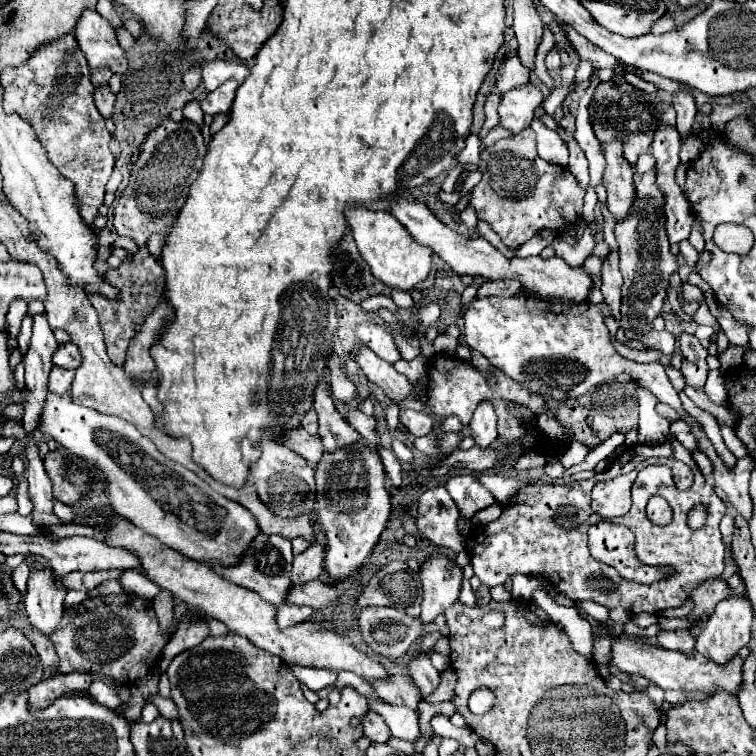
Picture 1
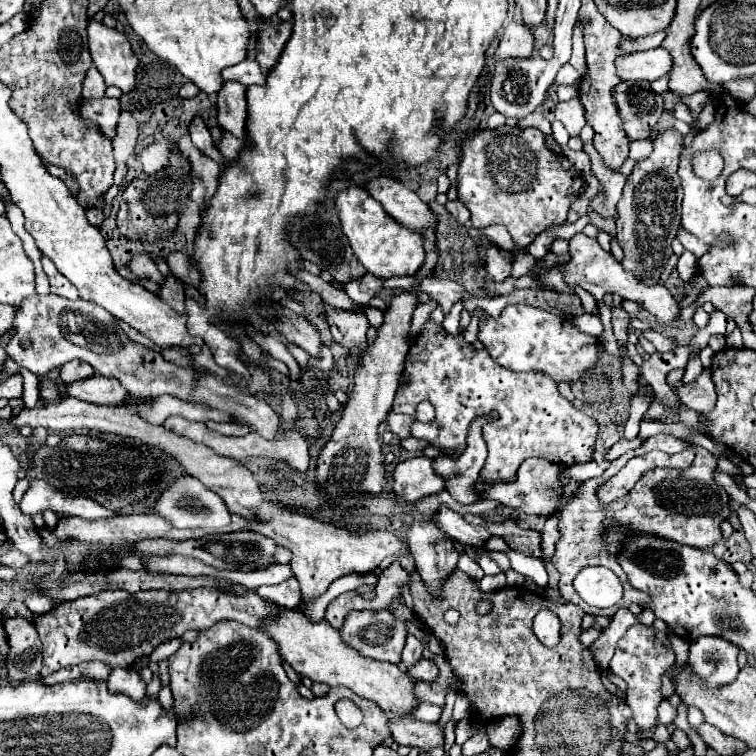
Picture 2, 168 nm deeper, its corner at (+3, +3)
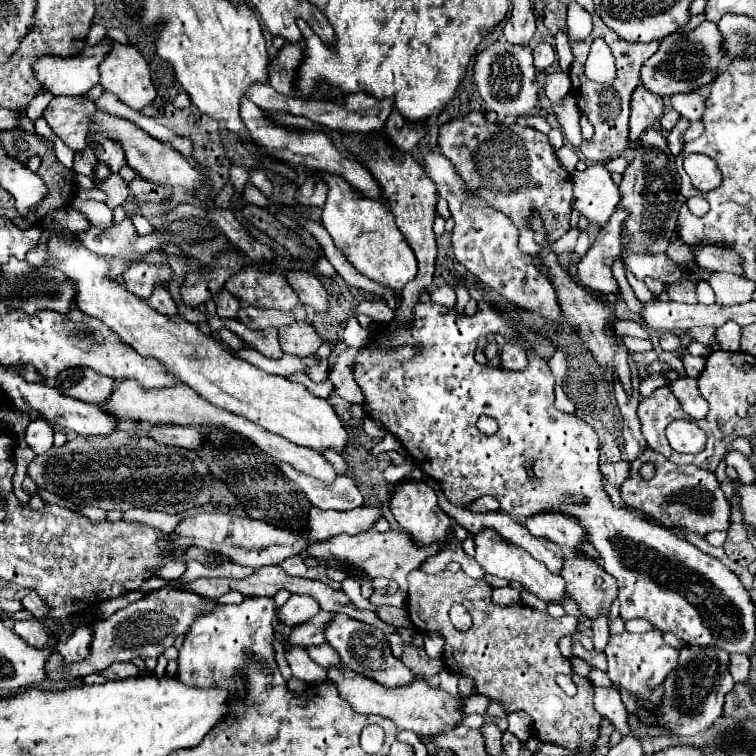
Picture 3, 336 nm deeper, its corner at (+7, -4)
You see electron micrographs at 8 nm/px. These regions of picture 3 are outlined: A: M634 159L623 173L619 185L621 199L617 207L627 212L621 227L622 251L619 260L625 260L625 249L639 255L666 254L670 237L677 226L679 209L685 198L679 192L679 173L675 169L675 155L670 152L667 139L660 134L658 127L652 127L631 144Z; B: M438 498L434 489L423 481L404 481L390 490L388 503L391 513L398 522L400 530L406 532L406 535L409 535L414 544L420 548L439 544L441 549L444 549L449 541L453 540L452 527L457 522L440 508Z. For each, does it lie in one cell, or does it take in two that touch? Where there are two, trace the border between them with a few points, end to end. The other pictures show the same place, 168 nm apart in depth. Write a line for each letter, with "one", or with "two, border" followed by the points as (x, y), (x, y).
A: one
B: one

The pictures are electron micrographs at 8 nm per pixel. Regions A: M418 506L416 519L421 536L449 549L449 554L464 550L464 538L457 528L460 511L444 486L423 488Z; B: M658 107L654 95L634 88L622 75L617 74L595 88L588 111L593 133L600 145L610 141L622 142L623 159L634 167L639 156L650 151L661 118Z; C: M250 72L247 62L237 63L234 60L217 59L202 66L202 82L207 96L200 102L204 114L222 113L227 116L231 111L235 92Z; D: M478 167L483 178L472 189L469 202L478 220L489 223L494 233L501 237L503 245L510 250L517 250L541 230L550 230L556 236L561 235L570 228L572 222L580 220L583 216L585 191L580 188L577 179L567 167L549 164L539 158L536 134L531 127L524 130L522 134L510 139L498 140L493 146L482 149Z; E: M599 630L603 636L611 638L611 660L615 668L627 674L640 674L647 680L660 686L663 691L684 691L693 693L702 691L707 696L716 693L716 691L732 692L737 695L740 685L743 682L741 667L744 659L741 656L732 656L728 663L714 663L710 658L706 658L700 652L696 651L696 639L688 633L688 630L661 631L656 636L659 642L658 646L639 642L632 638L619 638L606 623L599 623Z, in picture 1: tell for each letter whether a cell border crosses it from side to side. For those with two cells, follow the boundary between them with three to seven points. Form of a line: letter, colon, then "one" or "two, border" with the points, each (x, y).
A: one
B: one
C: two, border (238, 83), (233, 78), (230, 78), (207, 93)
D: one
E: two, border (659, 645), (680, 651), (685, 655), (691, 655), (695, 650)

